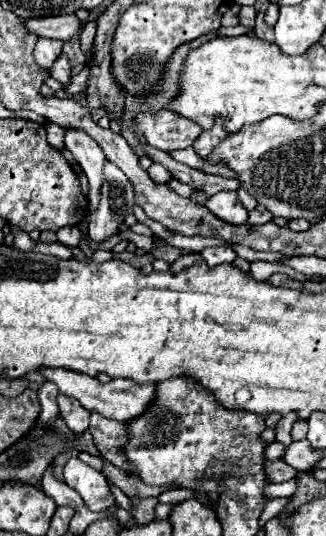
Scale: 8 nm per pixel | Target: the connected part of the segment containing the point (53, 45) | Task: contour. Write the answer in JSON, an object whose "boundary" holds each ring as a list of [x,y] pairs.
{"boundary":[[[39,38],[35,44],[35,62],[39,64],[39,68],[43,70],[51,70],[53,62],[61,56],[61,46],[63,42],[59,40],[47,40],[47,38]]]}

